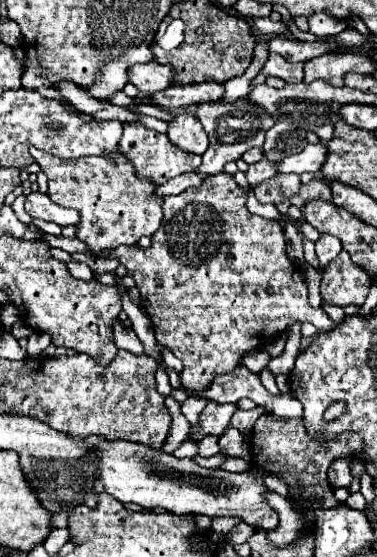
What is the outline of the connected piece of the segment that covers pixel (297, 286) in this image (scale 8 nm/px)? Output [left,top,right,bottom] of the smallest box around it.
[102,174,336,396]

